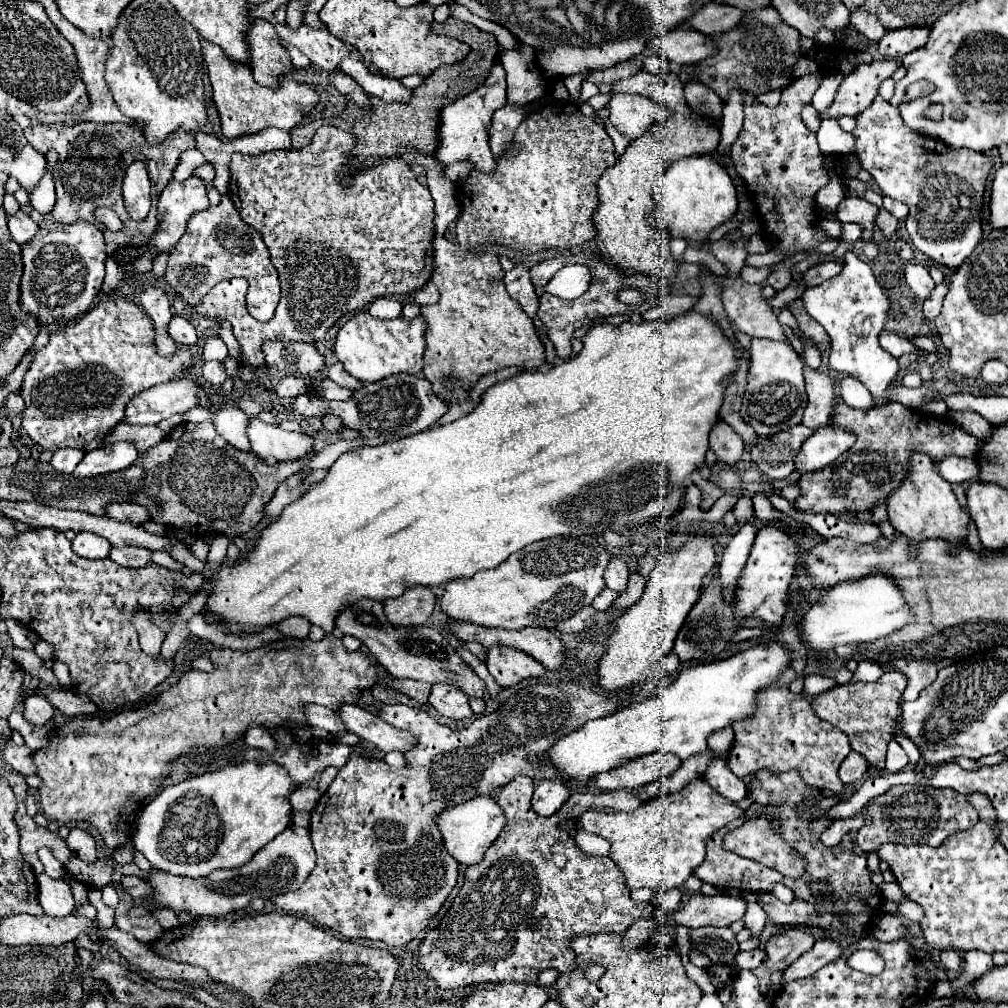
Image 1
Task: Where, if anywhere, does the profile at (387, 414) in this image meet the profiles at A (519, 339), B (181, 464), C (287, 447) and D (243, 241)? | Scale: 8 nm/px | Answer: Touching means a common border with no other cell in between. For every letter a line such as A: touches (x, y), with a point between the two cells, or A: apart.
A: touches (434, 392)
B: apart
C: apart
D: apart

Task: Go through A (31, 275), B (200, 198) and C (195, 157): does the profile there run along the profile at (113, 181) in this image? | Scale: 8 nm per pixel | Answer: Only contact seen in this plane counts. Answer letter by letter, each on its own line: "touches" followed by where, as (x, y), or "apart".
A: touches (86, 221)
B: touches (158, 212)
C: touches (178, 160)

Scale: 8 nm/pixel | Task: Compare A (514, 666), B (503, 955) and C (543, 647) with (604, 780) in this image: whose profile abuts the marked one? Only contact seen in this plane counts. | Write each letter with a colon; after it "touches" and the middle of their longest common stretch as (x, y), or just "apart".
A: apart
B: touches (613, 789)
C: apart

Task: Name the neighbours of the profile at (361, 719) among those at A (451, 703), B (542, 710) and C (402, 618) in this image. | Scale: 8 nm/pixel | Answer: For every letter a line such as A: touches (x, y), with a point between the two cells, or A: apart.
A: apart
B: touches (399, 728)
C: apart

